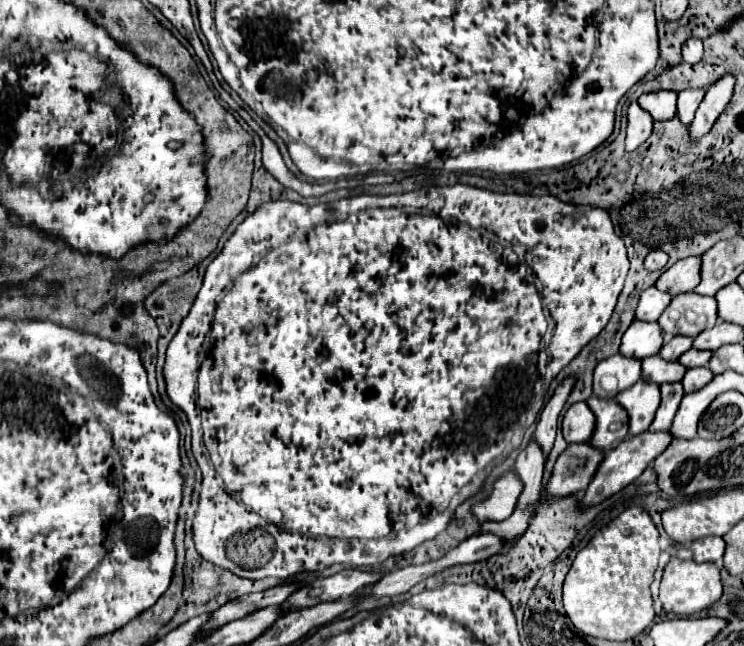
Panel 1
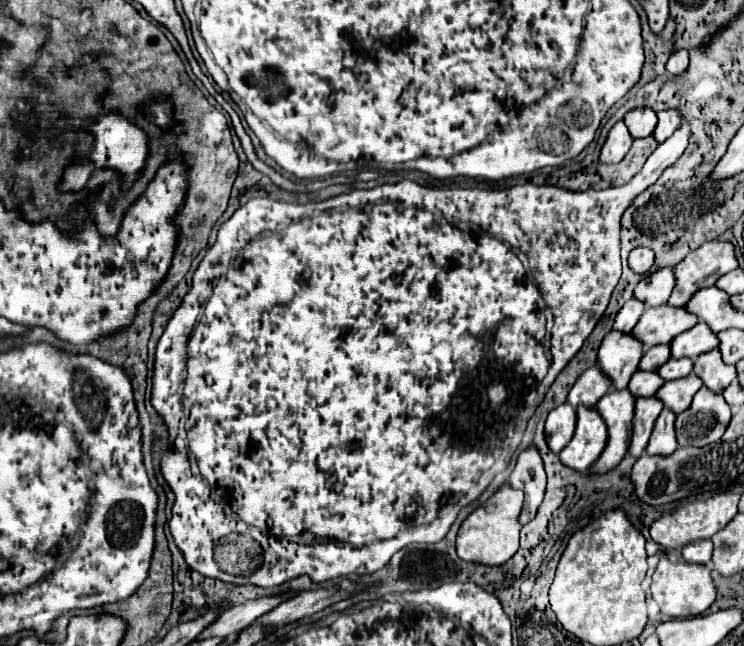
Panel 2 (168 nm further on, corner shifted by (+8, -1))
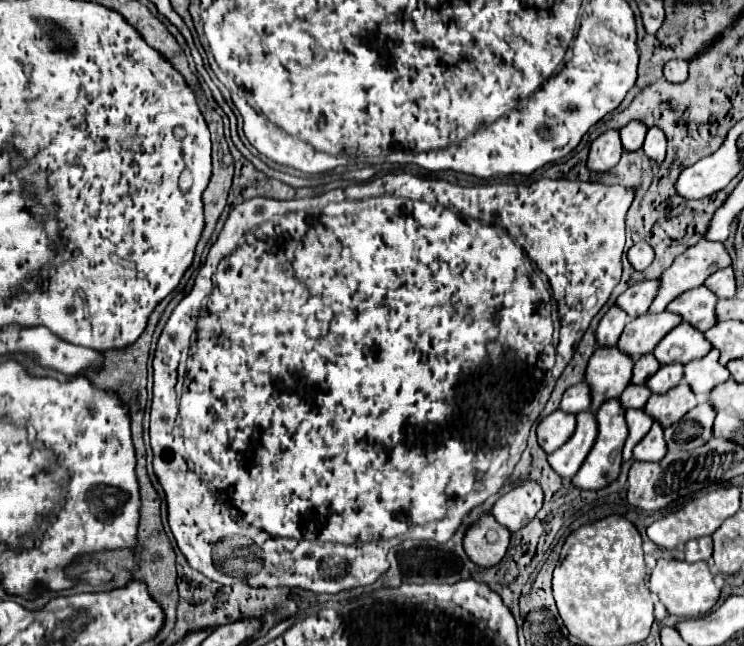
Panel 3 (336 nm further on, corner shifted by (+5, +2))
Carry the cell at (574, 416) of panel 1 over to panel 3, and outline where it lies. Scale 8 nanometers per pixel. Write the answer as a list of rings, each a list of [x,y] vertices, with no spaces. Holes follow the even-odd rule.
[[[555,410],[553,414],[545,416],[537,426],[537,440],[541,448],[551,454],[557,448],[561,448],[575,430],[575,414]]]

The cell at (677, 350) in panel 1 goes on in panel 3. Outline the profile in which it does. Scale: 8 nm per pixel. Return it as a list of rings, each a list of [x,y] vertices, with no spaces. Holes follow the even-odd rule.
[[[649,352],[647,356],[641,356],[637,362],[635,362],[635,372],[633,372],[633,378],[631,382],[633,384],[645,384],[657,370],[659,370],[659,360],[655,360],[655,356]]]

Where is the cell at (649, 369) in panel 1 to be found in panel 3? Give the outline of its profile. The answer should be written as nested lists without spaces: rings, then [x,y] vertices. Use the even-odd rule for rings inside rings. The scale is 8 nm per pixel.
[[[629,384],[619,400],[625,408],[643,408],[645,402],[649,400],[649,396],[651,396],[651,390],[645,384],[641,384],[641,386]]]

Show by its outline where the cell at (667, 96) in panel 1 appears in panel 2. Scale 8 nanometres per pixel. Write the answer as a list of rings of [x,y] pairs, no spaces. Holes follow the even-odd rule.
[[[636,107],[632,111],[626,113],[624,117],[624,123],[632,135],[632,139],[644,139],[644,137],[650,137],[654,127],[656,127],[656,113],[652,109],[646,109],[646,107]]]

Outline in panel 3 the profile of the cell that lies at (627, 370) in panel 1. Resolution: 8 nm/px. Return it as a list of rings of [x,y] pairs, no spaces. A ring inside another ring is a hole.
[[[579,382],[565,390],[561,400],[561,410],[577,414],[581,410],[589,410],[591,406],[591,388],[587,382]]]

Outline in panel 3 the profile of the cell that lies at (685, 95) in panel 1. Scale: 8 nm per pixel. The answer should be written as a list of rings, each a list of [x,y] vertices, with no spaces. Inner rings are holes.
[[[655,126],[655,128],[649,128],[647,138],[645,138],[645,142],[643,142],[645,154],[647,154],[653,162],[661,164],[663,158],[665,158],[665,148],[667,148],[667,136],[665,136],[665,132],[663,132],[661,128],[657,128],[657,126]]]

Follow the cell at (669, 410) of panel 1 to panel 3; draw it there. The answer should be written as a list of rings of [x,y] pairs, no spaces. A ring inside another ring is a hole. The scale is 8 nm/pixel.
[[[629,408],[627,414],[625,414],[625,420],[627,420],[627,426],[629,426],[629,438],[627,438],[627,444],[623,448],[623,460],[631,460],[633,448],[649,432],[653,418],[647,412],[643,412],[641,408]]]

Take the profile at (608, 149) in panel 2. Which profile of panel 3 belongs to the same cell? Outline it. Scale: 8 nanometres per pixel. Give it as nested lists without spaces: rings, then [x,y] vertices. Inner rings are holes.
[[[607,130],[591,144],[587,168],[595,172],[607,172],[619,162],[621,154],[623,154],[623,144],[619,138],[619,130]]]

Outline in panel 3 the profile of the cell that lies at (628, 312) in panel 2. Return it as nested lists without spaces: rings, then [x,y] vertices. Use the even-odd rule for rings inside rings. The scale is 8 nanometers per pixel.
[[[611,306],[609,312],[603,316],[597,328],[597,344],[599,346],[615,346],[621,332],[625,330],[625,324],[629,322],[627,312],[623,312],[619,306]]]

